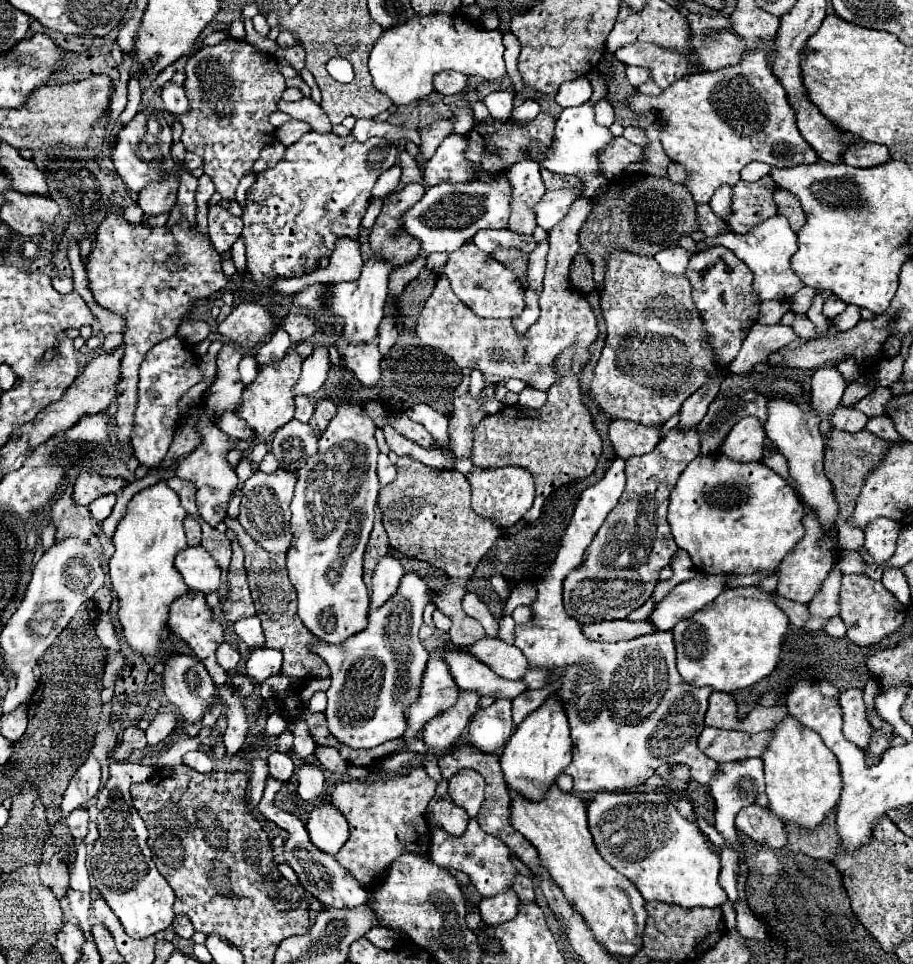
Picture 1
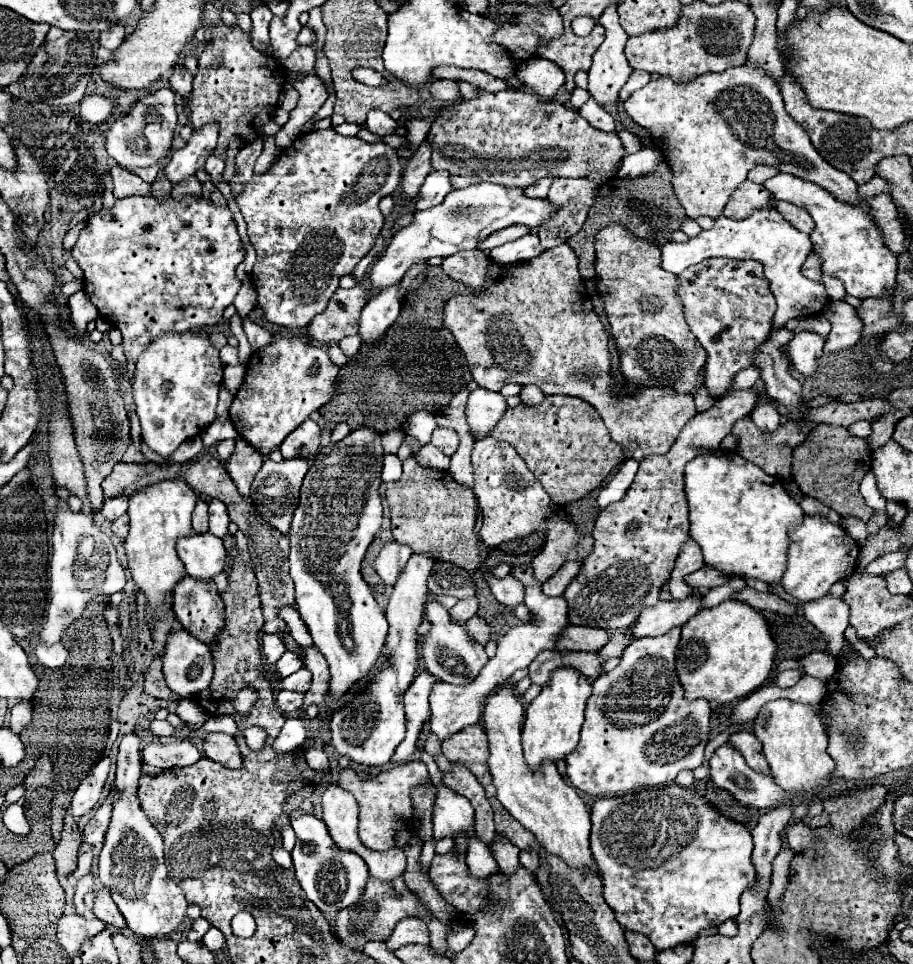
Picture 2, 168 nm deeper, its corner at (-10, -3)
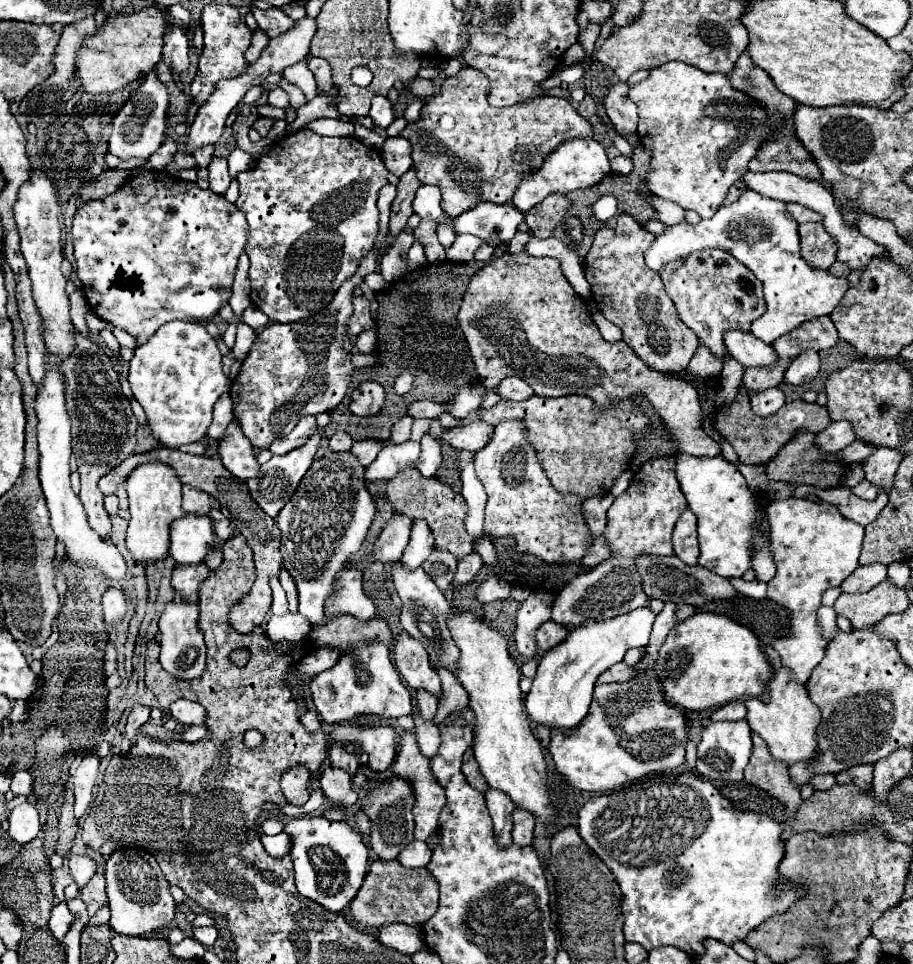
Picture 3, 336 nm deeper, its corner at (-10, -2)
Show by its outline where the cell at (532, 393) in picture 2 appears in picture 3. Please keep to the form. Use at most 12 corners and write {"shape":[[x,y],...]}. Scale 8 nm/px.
{"shape":[[506,377],[496,387],[502,399],[526,401],[532,387],[520,377]]}

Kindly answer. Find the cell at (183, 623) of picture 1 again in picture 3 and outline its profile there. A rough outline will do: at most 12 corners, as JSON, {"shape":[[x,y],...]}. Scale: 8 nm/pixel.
{"shape":[[206,563],[176,565],[172,587],[182,599],[198,597]]}

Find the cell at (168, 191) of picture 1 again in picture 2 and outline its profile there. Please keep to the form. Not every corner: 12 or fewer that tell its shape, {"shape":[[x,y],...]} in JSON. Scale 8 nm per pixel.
{"shape":[[216,126],[194,132],[164,176],[182,182],[204,168],[216,148]]}

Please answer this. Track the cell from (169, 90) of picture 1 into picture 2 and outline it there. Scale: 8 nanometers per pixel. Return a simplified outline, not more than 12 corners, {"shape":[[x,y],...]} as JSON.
{"shape":[[176,68],[170,86],[184,100],[192,94],[192,76]]}

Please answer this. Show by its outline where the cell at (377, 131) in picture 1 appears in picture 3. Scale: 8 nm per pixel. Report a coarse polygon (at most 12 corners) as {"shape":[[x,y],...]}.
{"shape":[[388,97],[372,99],[370,117],[374,125],[386,129],[394,121]]}

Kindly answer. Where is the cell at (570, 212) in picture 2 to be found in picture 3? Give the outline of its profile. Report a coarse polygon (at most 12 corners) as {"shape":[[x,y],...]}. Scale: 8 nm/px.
{"shape":[[550,195],[526,211],[534,237],[546,239],[562,223],[566,195]]}

